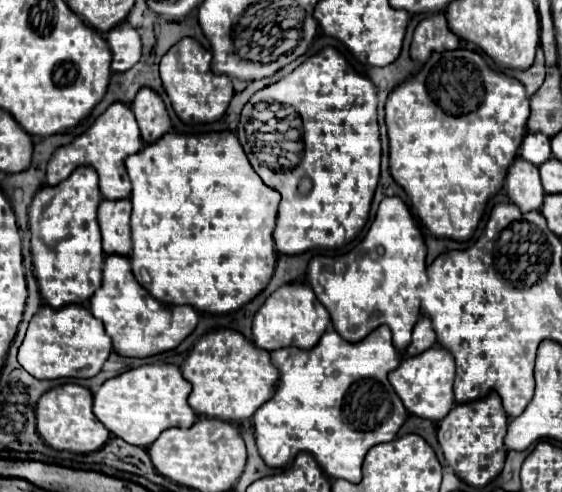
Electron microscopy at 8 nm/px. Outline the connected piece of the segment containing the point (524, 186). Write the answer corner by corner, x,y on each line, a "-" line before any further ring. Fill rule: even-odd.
517,157
513,165
509,167
505,189
507,189
509,199
519,209
523,209
523,213
537,211
543,205
545,191
539,179
539,169
521,157

